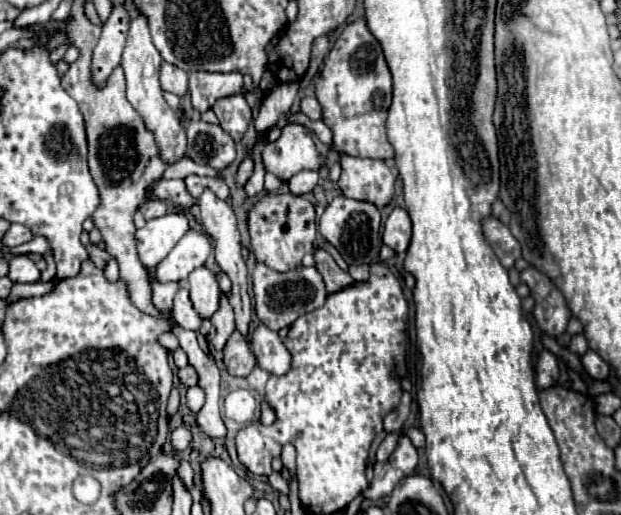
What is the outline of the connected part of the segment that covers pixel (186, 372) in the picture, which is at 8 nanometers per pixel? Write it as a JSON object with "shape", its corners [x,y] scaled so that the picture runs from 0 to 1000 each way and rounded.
{"shape":[[[308,709],[288,717],[285,732],[291,736],[291,744],[295,744],[298,751],[311,751],[311,748],[317,748],[317,720],[314,720]]]}

